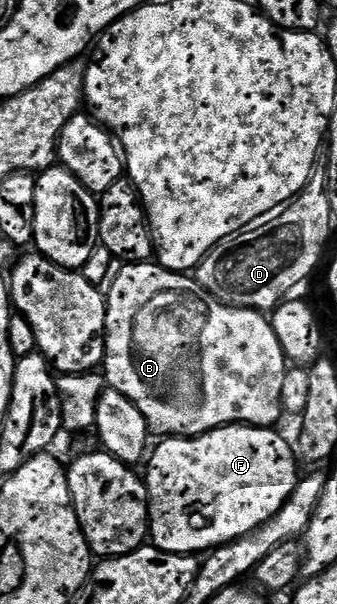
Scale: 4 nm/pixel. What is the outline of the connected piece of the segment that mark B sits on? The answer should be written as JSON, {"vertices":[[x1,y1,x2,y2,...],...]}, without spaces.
{"vertices":[[150,260,147,262,130,262,120,267,121,271,113,278,113,283,107,289,107,297,105,299,105,360,103,363,103,375,106,383,112,389,123,392,123,396,127,396,127,400,131,400,135,404,135,408,139,408,139,412,143,412,143,416,147,420,150,431,157,436,168,436,170,438,196,438,199,434,206,434,212,430,218,430,221,426,235,426,244,424,246,426,264,426,266,428,276,427,277,421,283,418,283,411,281,401,283,400,283,380,285,378,285,371,287,369,287,359,283,348,279,344,279,336,275,336,275,328,272,321,262,311,259,310,244,310,238,306,228,306,219,301,215,296,208,294,205,289,199,285,196,277,190,276,188,273,175,274,172,270,165,270,156,261]]}

